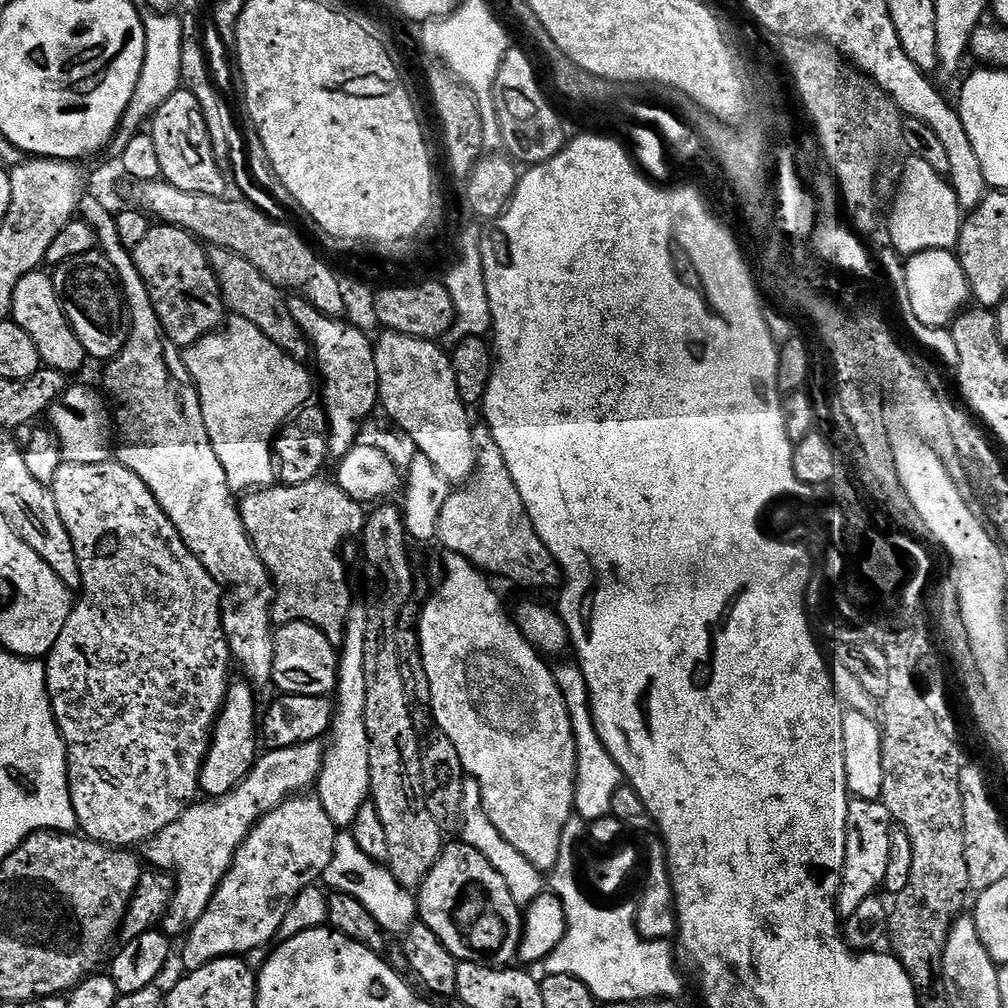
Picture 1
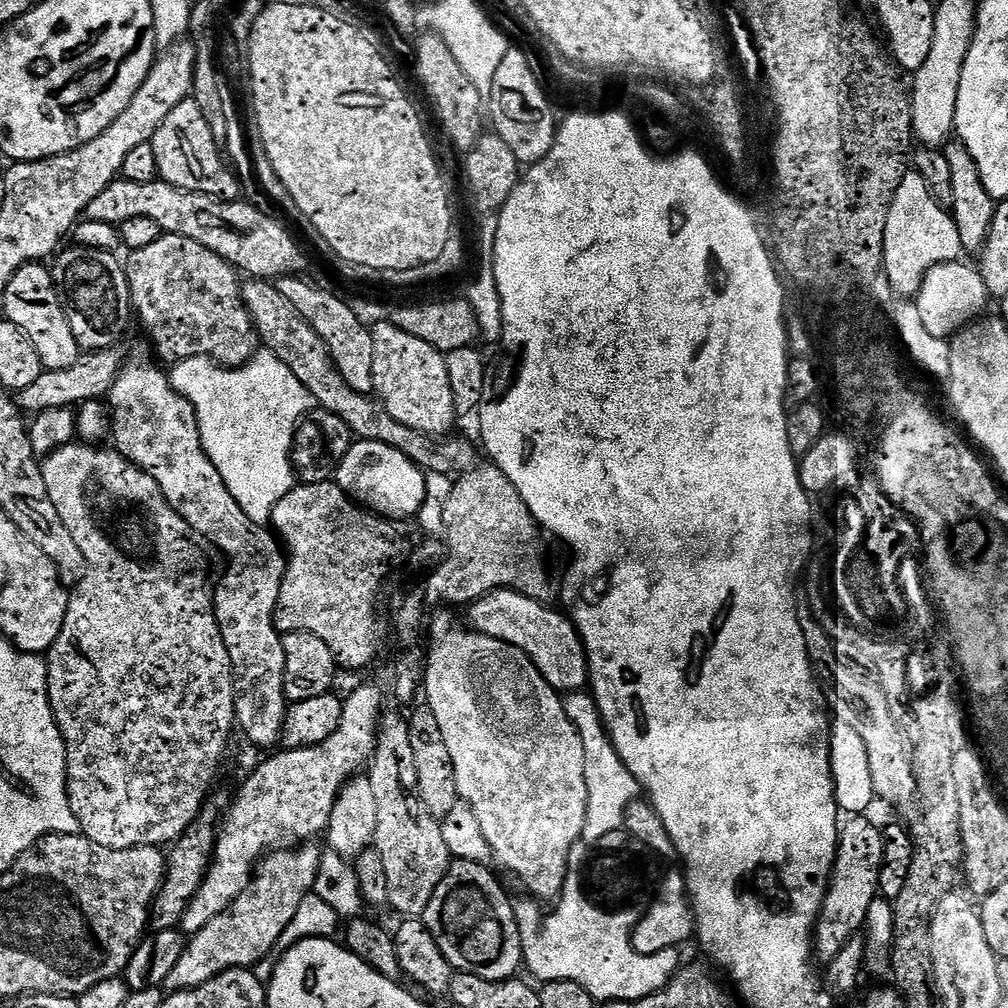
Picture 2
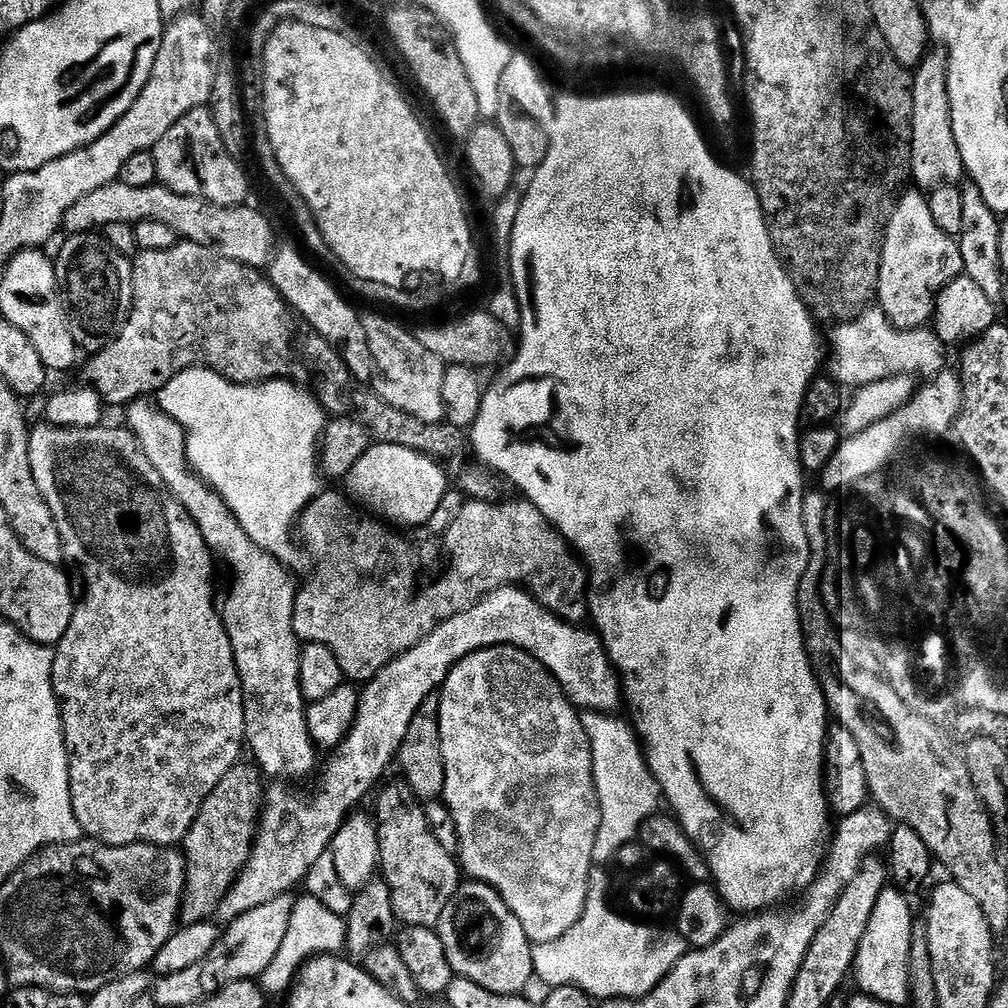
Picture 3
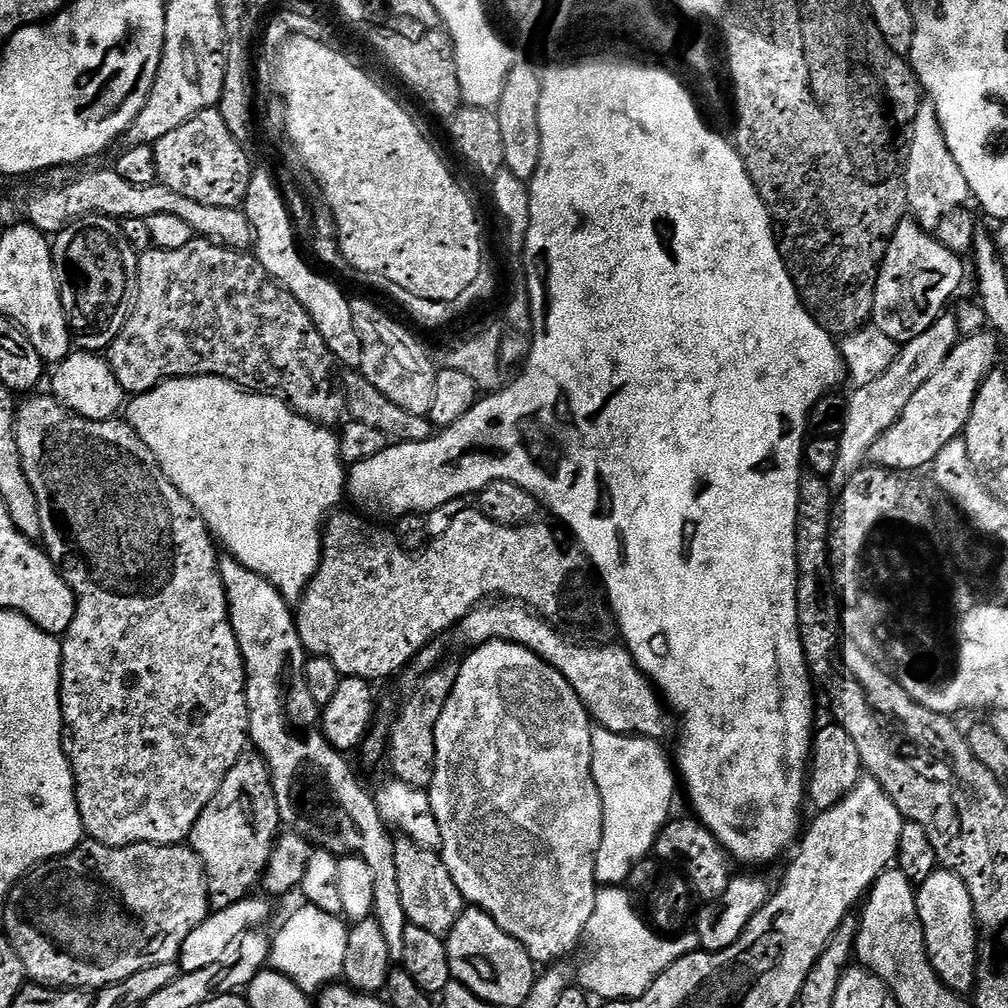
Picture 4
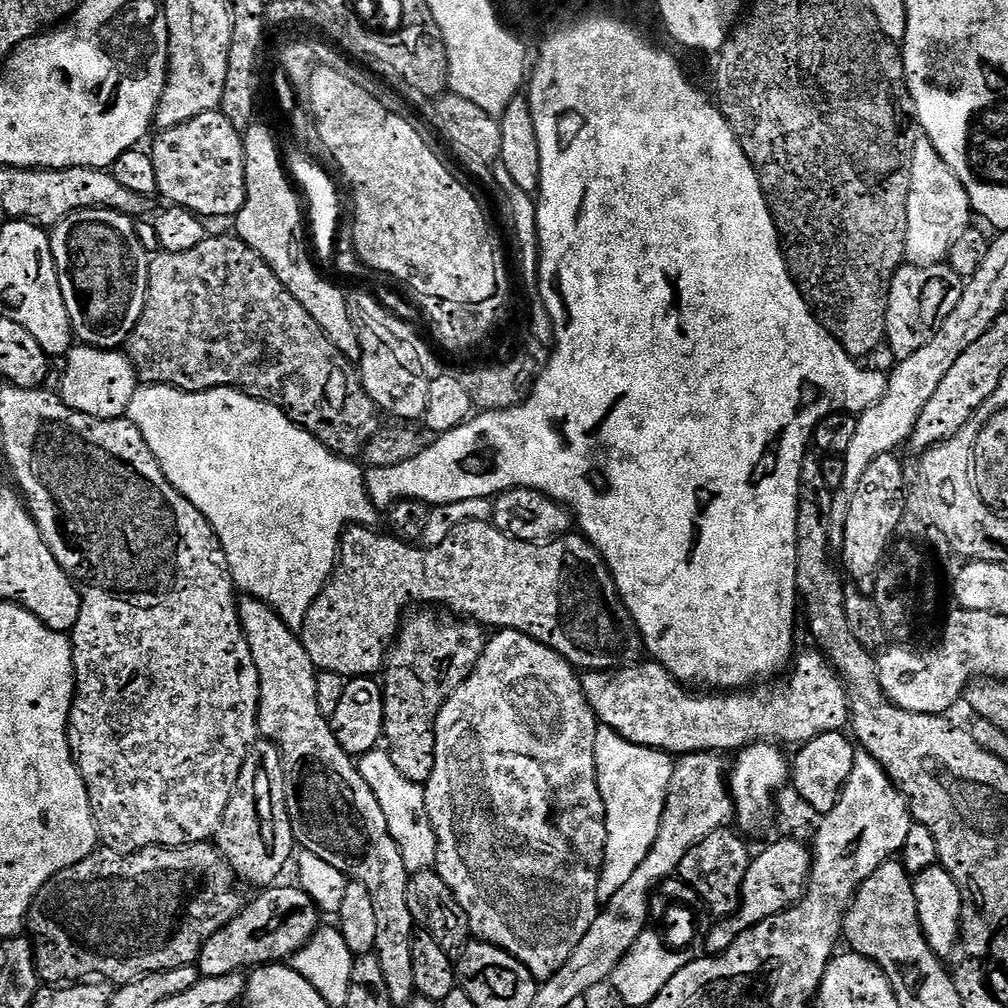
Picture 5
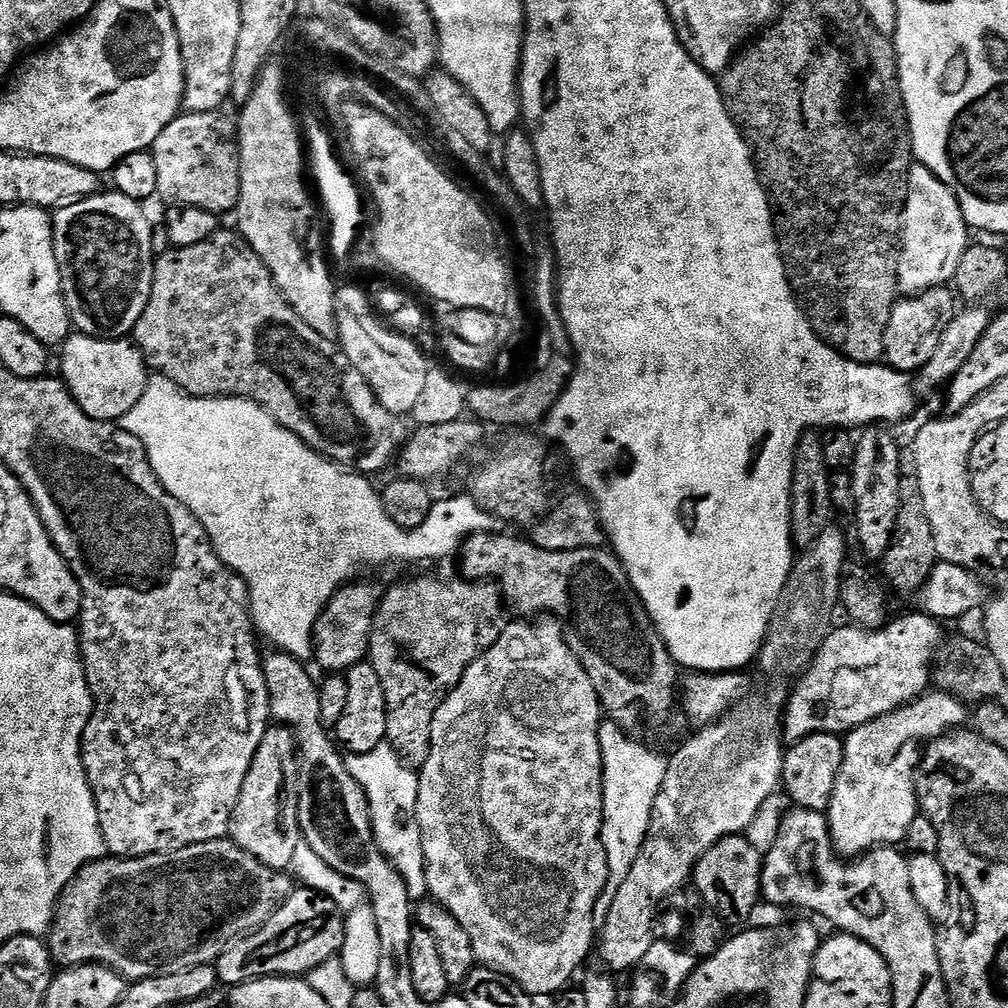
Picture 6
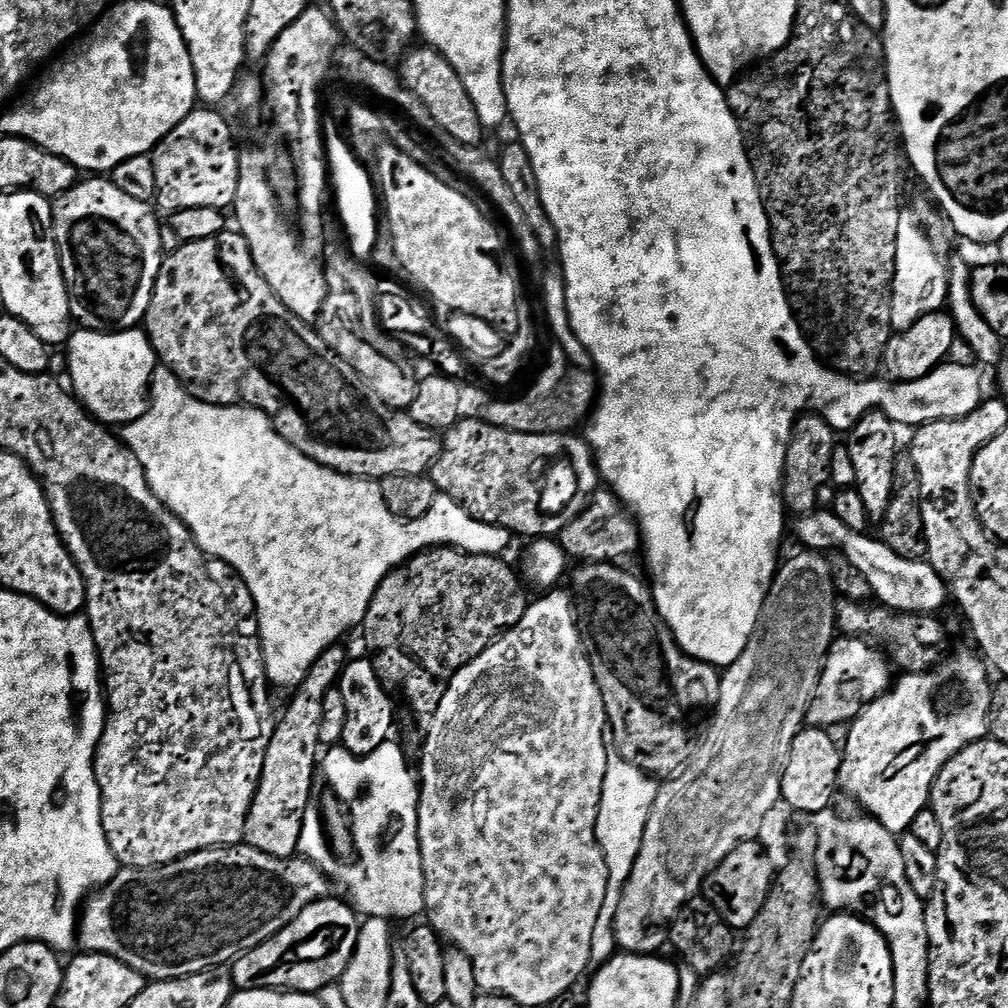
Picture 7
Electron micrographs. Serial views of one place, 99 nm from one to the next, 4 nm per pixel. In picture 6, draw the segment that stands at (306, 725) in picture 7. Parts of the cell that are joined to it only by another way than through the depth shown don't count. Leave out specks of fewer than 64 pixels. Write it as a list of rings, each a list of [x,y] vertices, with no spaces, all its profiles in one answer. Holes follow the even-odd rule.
[[[270,726],[258,746],[258,754],[254,754],[254,762],[246,774],[246,782],[242,782],[242,794],[238,794],[238,806],[234,806],[234,814],[230,822],[228,836],[246,854],[258,858],[271,868],[288,870],[292,867],[294,850],[302,842],[300,823],[298,822],[298,749],[296,736],[291,728]]]

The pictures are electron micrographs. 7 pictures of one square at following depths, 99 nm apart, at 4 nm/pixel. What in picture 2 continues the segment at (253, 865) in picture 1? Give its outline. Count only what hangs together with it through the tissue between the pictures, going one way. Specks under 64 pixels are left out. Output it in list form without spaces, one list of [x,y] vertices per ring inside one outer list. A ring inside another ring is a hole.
[[[304,842],[294,848],[267,853],[256,865],[254,875],[242,894],[238,894],[225,912],[206,922],[206,926],[202,926],[202,930],[185,943],[182,958],[178,958],[178,966],[174,966],[164,979],[163,987],[169,993],[197,988],[210,982],[220,972],[231,968],[251,969],[267,957],[290,925],[302,900],[315,889],[322,852],[314,845]]]

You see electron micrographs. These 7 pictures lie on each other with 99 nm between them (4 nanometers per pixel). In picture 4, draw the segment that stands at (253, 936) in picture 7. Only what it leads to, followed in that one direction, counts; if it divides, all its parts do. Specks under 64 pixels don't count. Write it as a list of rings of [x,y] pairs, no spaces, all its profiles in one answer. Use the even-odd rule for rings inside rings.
[[[81,842],[68,856],[59,856],[38,868],[32,869],[8,896],[6,910],[2,914],[4,920],[3,935],[8,937],[10,946],[22,958],[24,975],[31,983],[42,988],[58,988],[61,990],[99,990],[114,982],[122,982],[130,978],[130,974],[138,974],[138,970],[146,970],[150,966],[176,964],[180,959],[182,944],[190,938],[198,926],[210,915],[208,903],[208,876],[204,873],[204,863],[191,846],[184,844],[131,844],[125,848],[111,848],[95,842]]]

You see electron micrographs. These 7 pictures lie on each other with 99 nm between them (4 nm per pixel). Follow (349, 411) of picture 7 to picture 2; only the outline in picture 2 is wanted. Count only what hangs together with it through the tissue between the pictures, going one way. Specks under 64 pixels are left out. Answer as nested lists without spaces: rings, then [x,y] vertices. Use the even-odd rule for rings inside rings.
[[[167,234],[126,258],[132,307],[165,365],[207,356],[223,367],[241,368],[256,355],[260,337],[241,296],[241,277],[228,261],[190,238]],[[119,347],[88,350],[78,358],[78,362],[74,362],[74,366],[66,366],[66,370],[45,368],[38,382],[26,386],[26,390],[15,393],[16,405],[25,414],[31,414],[31,412],[51,414],[63,408],[75,409],[91,400],[103,401],[120,373],[122,367],[120,351]]]

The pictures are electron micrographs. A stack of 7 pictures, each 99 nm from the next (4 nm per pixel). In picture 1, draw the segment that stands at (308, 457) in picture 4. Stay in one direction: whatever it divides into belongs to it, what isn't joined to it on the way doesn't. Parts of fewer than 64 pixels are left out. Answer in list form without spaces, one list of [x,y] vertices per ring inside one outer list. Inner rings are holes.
[[[231,317],[223,329],[183,349],[182,355],[199,394],[214,454],[226,470],[233,493],[273,487],[278,480],[274,463],[276,420],[283,421],[284,412],[299,413],[309,403],[308,376],[300,372],[301,361],[287,356],[253,323],[240,317]],[[208,380],[212,380],[212,392],[204,388]]]

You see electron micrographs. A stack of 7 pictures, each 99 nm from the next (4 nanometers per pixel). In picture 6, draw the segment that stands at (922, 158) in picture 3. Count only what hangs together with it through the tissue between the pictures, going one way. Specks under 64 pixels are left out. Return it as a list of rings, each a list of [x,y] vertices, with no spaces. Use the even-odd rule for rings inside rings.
[[[919,162],[908,171],[908,200],[904,204],[904,227],[900,241],[898,266],[899,291],[905,297],[919,296],[931,288],[951,285],[956,278],[958,262],[970,247],[970,229],[964,221],[956,195]]]

